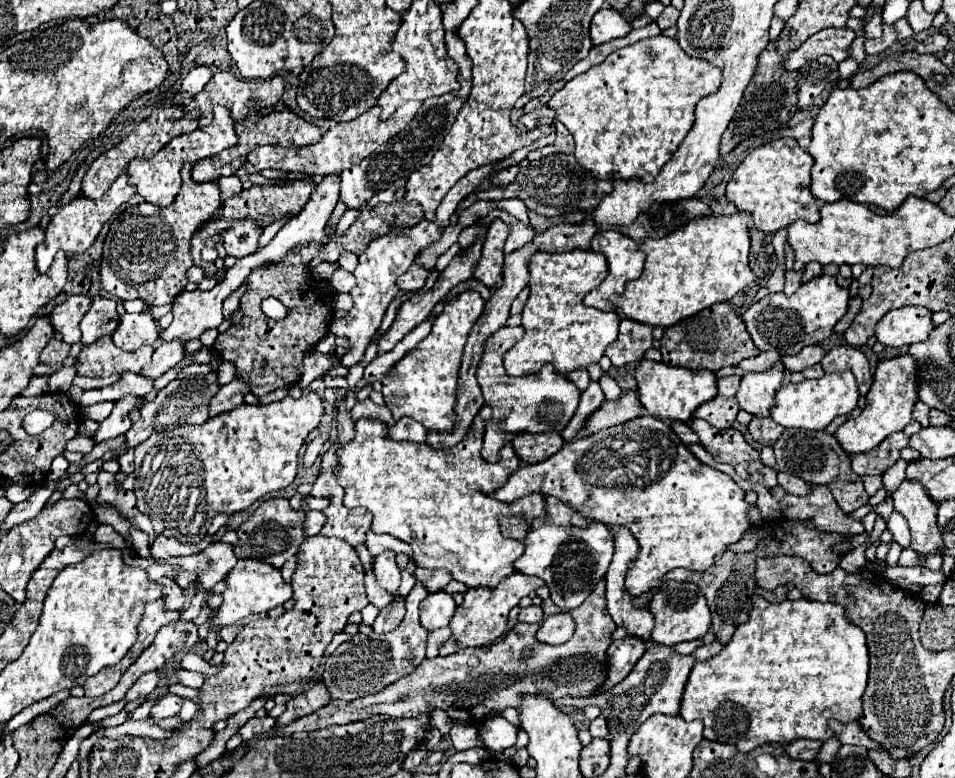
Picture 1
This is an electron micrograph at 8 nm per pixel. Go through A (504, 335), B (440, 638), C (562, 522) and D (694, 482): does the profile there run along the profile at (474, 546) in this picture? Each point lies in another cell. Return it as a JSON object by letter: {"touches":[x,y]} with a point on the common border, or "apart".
{"A":{"touches":[482,443]},"B":"apart","C":{"touches":[520,554]},"D":{"touches":[518,498]}}

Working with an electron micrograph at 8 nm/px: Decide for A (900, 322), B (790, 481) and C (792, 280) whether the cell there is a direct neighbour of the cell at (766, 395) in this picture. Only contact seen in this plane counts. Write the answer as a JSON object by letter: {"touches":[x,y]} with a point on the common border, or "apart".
{"A":"apart","B":"apart","C":"apart"}

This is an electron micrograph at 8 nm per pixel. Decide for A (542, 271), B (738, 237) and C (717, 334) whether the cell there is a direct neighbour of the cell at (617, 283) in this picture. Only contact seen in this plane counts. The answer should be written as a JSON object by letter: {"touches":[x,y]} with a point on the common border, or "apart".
{"A":{"touches":[599,285]},"B":{"touches":[631,279]},"C":"apart"}

